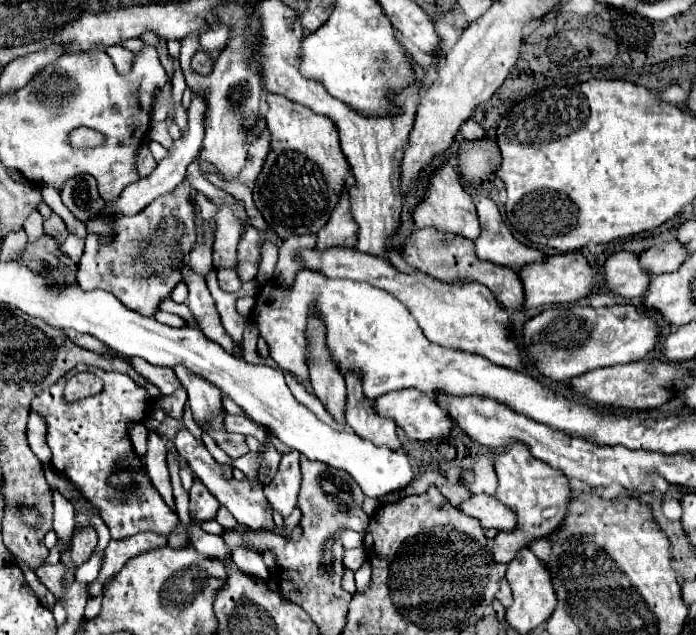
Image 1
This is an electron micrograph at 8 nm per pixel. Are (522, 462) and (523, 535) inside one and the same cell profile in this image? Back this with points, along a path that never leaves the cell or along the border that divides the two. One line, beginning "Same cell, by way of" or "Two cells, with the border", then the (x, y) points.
Same cell, by way of (527, 488)

